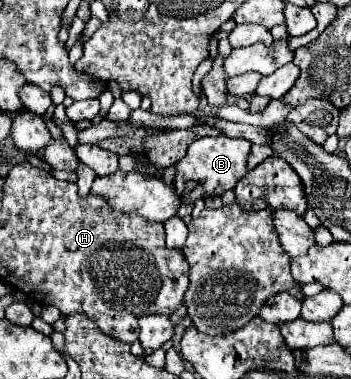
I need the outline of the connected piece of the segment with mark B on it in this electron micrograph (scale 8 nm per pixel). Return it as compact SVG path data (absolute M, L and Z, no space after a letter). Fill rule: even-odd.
M224 134L220 136L206 136L188 146L188 152L182 160L174 164L174 186L182 198L182 204L194 204L196 200L204 200L208 196L222 196L226 190L234 190L238 180L248 172L248 154L250 154L248 140L234 140ZM194 182L196 188L186 192L186 184Z

